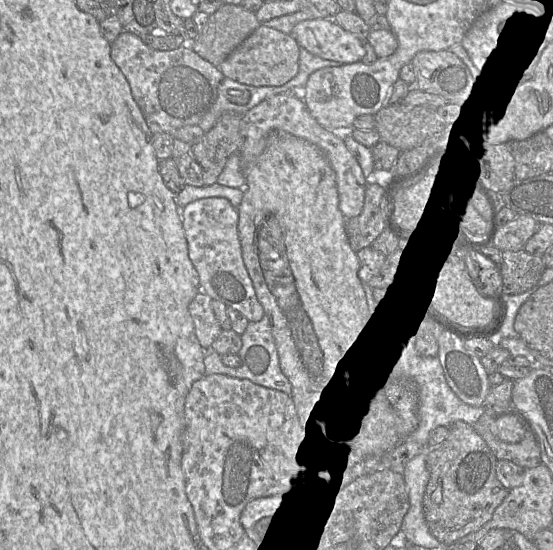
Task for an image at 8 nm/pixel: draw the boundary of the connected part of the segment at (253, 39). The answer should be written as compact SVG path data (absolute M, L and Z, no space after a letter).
M260 25L218 66L222 74L251 86L281 86L294 78L299 70L299 49L291 34Z

